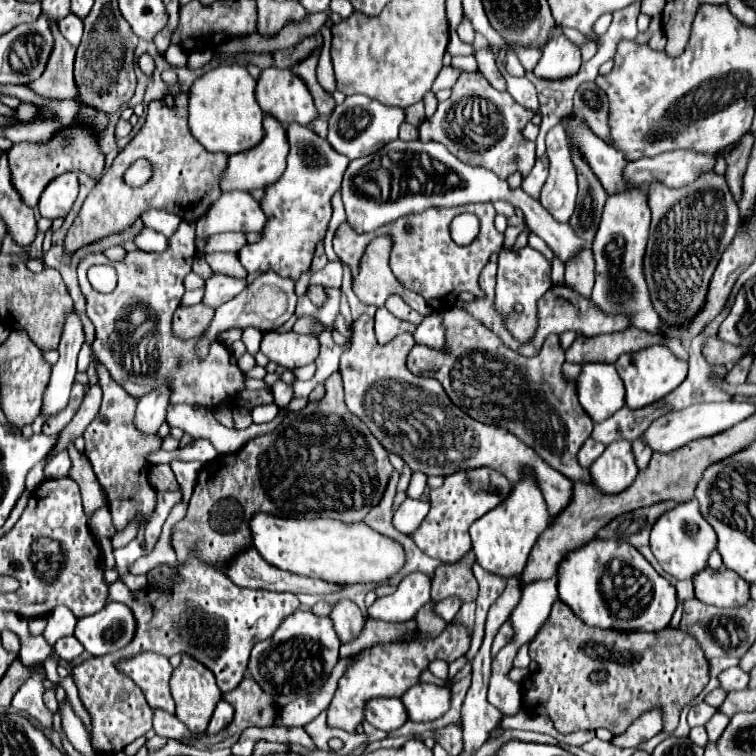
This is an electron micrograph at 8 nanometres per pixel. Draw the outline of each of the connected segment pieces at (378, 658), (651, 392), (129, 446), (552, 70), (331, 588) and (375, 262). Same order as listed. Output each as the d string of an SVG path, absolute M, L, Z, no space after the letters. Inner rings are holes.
M448 623L446 629L436 639L426 639L422 635L414 635L414 637L406 637L404 645L388 643L388 645L378 645L378 647L358 653L358 659L354 661L354 665L350 665L348 671L338 681L338 689L328 707L328 725L340 727L348 733L356 733L356 727L364 721L362 707L368 699L400 697L406 689L410 689L412 685L418 683L418 675L422 673L422 669L428 667L428 663L432 659L444 659L444 661L452 663L454 659L466 655L468 647L470 647L468 631L460 625Z
M652 345L648 349L640 349L636 353L624 353L618 357L618 361L614 365L616 365L620 379L624 381L626 405L630 409L640 409L650 403L656 403L658 399L662 399L664 395L674 391L686 379L686 371L688 371L688 365L684 361L676 359L672 355L672 351L662 345Z
M98 363L96 371L104 399L98 417L84 431L84 439L86 439L84 455L90 459L96 479L106 493L106 505L110 509L114 529L122 531L138 515L142 517L140 525L146 525L156 509L158 499L156 499L156 489L148 481L150 463L146 457L162 447L162 437L158 433L152 433L152 437L140 433L140 429L136 429L134 425L138 399L128 397L128 393L124 393L124 389L120 389L120 385L112 381L104 365Z
M564 35L552 37L542 51L544 55L534 67L534 73L542 79L562 79L574 75L580 69L582 63L580 49Z
M254 547L236 555L236 561L230 561L230 563L232 565L226 569L226 575L240 587L290 591L294 595L308 593L308 595L320 595L320 597L328 593L338 593L342 589L342 585L332 585L328 581L300 577L296 573L276 569L274 565L268 565L268 561L264 561Z
M376 237L368 243L366 251L364 251L364 257L360 259L360 265L358 265L358 273L354 275L352 279L352 287L354 287L354 293L356 297L366 303L366 305L376 305L376 307L384 307L386 299L396 293L400 295L412 309L416 309L418 313L422 315L428 315L432 309L426 305L426 301L418 295L418 293L412 293L412 291L406 291L404 285L400 285L396 281L396 277L392 275L392 269L388 265L388 257L390 257L390 251L392 251L392 237Z

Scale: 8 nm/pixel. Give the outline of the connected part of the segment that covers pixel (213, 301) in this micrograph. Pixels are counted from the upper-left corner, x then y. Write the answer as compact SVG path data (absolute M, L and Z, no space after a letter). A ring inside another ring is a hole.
M214 273L206 281L206 293L204 293L202 303L208 307L220 307L222 303L234 299L244 287L246 287L246 281L238 281L234 277Z

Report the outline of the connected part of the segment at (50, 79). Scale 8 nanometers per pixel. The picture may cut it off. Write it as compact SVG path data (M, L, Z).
M52 27L54 33L54 51L50 55L50 61L46 65L46 71L42 73L40 79L32 81L28 87L34 93L40 93L40 97L48 97L48 99L72 99L72 101L80 101L80 97L76 97L76 83L74 83L74 55L76 55L76 47L68 45L68 41L64 41L64 37L60 35L58 27Z

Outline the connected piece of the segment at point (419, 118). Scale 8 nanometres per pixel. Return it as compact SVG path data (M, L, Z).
M418 101L416 105L410 105L410 107L406 109L406 121L408 121L410 125L418 127L418 125L424 121L424 113L422 113L422 109L424 109L424 101Z

